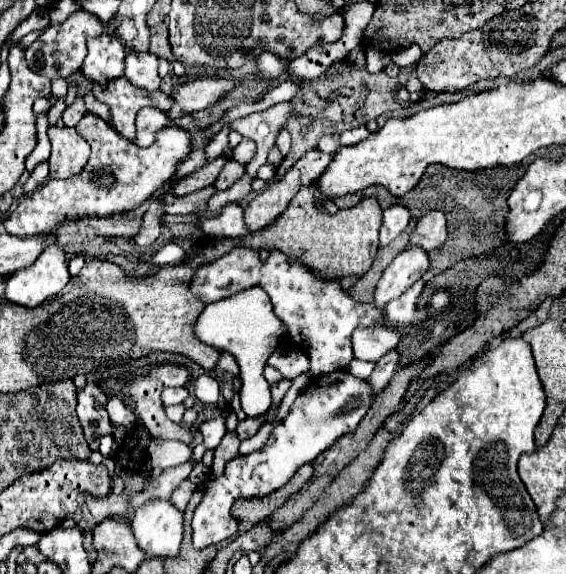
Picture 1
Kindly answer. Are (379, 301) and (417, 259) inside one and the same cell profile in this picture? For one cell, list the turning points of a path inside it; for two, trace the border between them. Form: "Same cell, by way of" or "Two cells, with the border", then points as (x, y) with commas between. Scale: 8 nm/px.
Same cell, by way of (384, 297)

